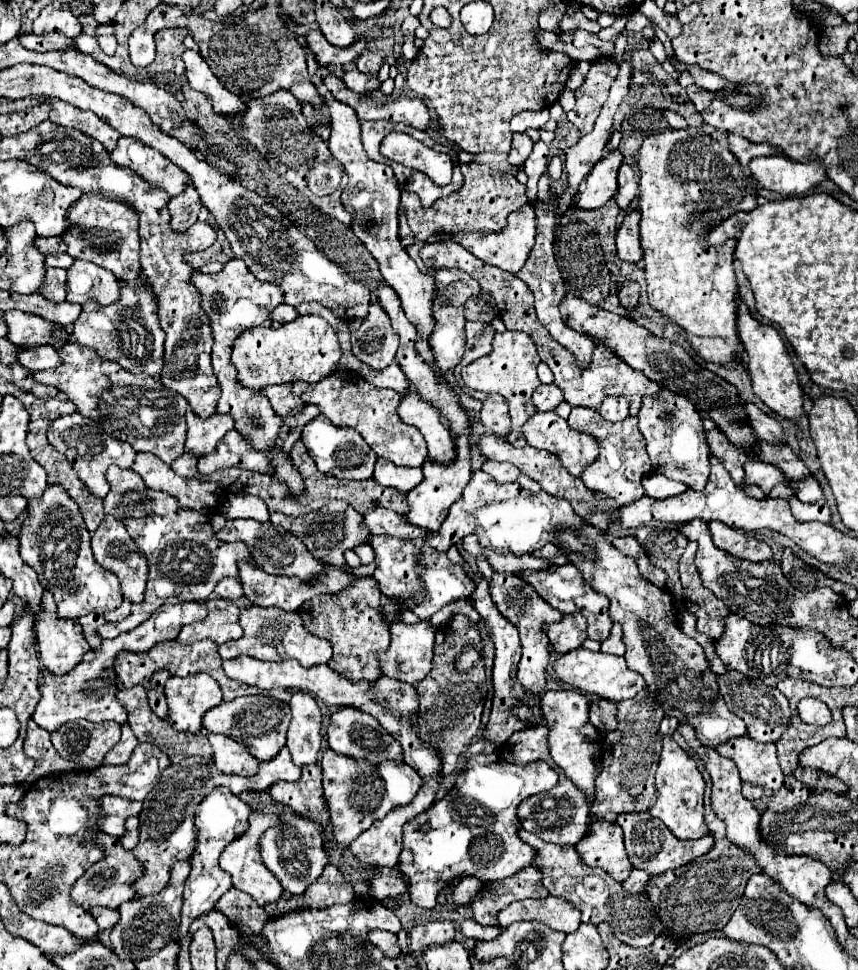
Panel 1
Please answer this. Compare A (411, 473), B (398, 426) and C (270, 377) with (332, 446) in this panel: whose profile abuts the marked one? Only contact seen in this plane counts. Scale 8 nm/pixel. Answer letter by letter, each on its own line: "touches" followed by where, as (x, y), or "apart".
A: touches (374, 467)
B: touches (351, 428)
C: apart

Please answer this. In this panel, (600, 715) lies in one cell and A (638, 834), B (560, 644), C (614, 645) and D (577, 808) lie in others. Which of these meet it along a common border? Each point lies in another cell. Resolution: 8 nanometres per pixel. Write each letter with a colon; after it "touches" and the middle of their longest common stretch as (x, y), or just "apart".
A: apart
B: apart
C: apart
D: apart

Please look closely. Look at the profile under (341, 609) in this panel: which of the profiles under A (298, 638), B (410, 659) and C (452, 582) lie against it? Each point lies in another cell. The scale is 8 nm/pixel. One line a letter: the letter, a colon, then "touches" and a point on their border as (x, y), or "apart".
A: touches (316, 635)
B: touches (384, 650)
C: touches (378, 586)

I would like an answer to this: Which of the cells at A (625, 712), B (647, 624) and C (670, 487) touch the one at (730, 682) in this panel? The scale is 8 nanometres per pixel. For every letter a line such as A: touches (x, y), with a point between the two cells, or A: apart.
A: apart
B: touches (727, 706)
C: apart

